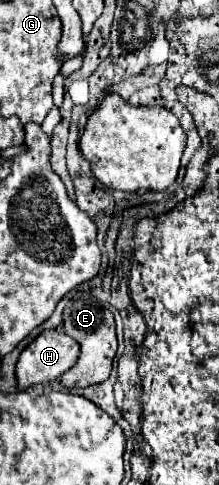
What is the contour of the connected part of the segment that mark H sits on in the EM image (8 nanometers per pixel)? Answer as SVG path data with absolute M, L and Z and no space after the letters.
M59 329L43 331L17 361L17 389L49 383L69 371L79 357L79 345Z

